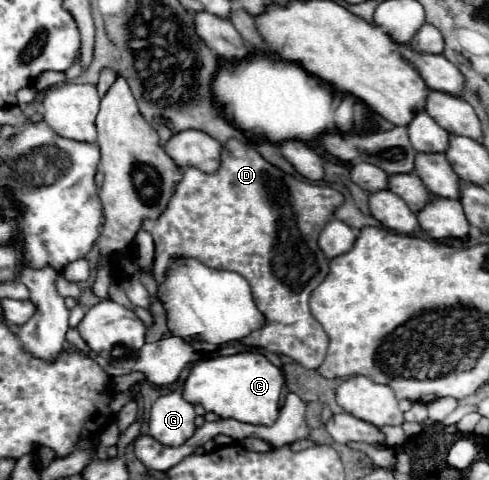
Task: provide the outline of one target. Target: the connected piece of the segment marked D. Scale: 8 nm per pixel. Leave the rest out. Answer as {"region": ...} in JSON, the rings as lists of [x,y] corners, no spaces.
{"region":[[[236,138],[224,144],[222,164],[218,172],[204,174],[192,166],[184,166],[180,170],[182,178],[176,184],[176,194],[172,194],[166,210],[158,218],[146,218],[142,222],[142,230],[150,232],[156,244],[154,278],[158,282],[162,280],[168,258],[172,256],[192,256],[210,268],[242,274],[252,286],[258,310],[266,316],[266,326],[252,332],[246,340],[242,340],[242,344],[290,356],[304,368],[316,370],[322,364],[328,348],[328,336],[308,308],[310,292],[326,278],[328,268],[328,260],[318,248],[316,238],[318,232],[326,226],[326,222],[332,218],[334,210],[342,204],[342,194],[332,186],[298,180],[296,176],[278,170],[276,166],[266,162],[254,148],[246,146]]]}

